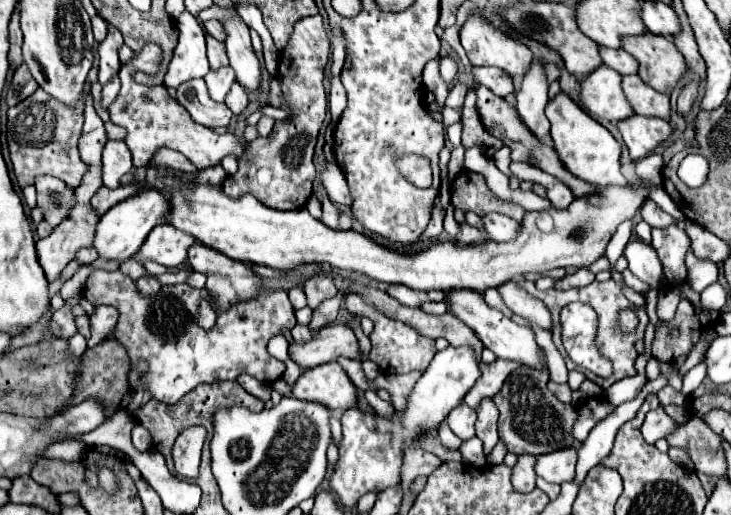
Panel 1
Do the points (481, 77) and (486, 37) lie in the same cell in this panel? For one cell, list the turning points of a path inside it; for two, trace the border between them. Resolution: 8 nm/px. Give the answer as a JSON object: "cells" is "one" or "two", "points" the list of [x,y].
{"cells":"two","points":[[475,66],[500,68],[501,70],[504,70],[506,73],[508,73],[510,77],[512,77],[514,85],[517,86]]}

